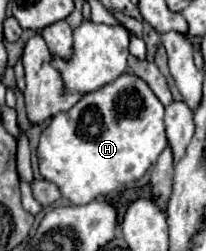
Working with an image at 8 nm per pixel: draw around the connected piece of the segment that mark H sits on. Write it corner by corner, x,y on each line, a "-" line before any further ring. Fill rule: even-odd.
124,71
116,81
84,95
72,109
52,117
40,137
38,163
42,177
56,183
66,199
74,205
88,205
122,185
142,179
166,147
164,105
146,81
-
118,91
138,91
138,95
146,99
146,111
134,115
134,119
118,119
118,115
114,115
114,99
118,99

